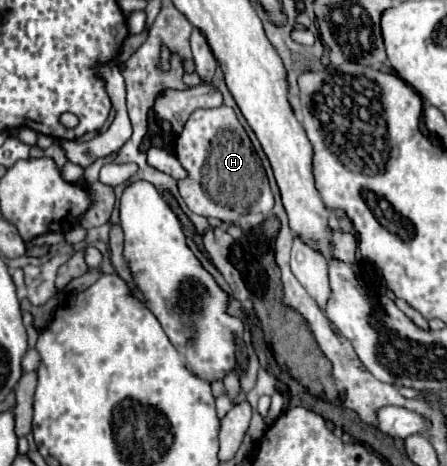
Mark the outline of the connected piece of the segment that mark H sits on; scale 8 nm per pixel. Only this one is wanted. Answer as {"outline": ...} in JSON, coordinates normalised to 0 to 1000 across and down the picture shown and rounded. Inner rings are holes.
{"outline":[[[519,232],[438,236],[421,253],[407,288],[394,292],[389,330],[421,369],[412,386],[398,386],[403,421],[434,459],[515,476],[537,489],[573,485],[604,464],[613,421],[595,369]]]}

